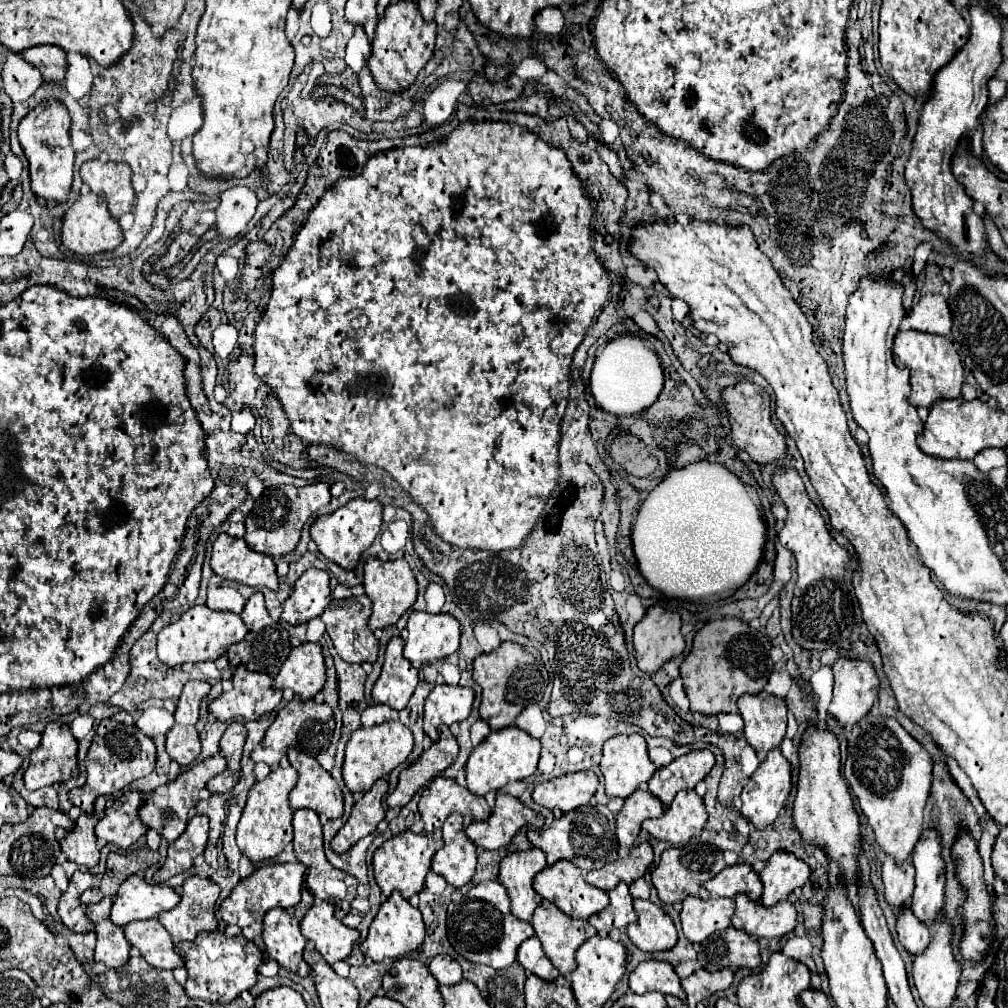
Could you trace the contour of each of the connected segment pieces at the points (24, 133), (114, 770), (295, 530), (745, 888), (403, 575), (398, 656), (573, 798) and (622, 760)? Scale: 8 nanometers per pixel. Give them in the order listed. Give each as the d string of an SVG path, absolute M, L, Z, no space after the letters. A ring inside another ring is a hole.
M44 100L38 104L18 126L18 138L24 148L26 160L30 162L32 192L42 200L64 202L72 186L72 166L74 166L74 148L70 144L70 114L60 100Z
M102 720L94 738L90 752L86 756L86 768L88 768L88 780L82 788L70 790L70 802L78 806L82 812L92 812L94 802L98 796L108 796L120 792L130 782L148 776L154 770L156 764L156 746L152 738L142 734L136 726L126 726L116 720Z
M316 482L308 484L302 488L294 486L278 486L278 488L268 488L262 492L262 496L254 502L254 508L246 516L246 544L262 554L270 556L284 556L290 554L298 540L300 532L310 516L314 516L320 508L324 508L330 502L330 486L326 482Z
M736 864L724 868L718 876L706 882L706 890L710 894L732 898L736 894L746 894L752 900L762 896L762 882L758 874L748 864Z
M368 558L364 562L364 588L366 588L366 596L374 604L374 612L368 622L370 630L378 630L378 628L396 624L398 618L406 610L412 608L412 604L416 602L416 596L418 596L418 584L416 584L414 572L410 570L410 566L404 558L396 558L396 560L388 560L388 562L382 562L380 558Z
M394 636L386 648L382 674L372 688L372 700L402 710L418 684L418 670L402 656L404 640Z
M572 772L572 774L564 774L560 778L538 784L534 788L534 792L532 792L532 798L534 798L536 804L540 804L540 806L544 806L548 810L558 808L560 812L568 812L568 810L574 810L578 806L588 804L590 798L596 792L596 786L598 786L598 776L594 772Z
M620 734L604 744L600 770L606 782L606 796L626 798L652 778L656 766L648 758L646 740L640 734Z

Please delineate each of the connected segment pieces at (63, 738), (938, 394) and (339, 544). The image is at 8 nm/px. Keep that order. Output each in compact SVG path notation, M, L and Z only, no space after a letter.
M50 722L42 734L40 746L30 754L30 766L24 772L28 790L52 786L78 778L78 740L72 736L68 724Z
M906 330L906 332L896 334L892 352L894 352L894 362L900 368L910 370L910 386L912 386L910 404L912 406L930 408L930 404L934 404L938 398L958 398L960 396L960 388L964 384L964 368L962 368L962 360L954 344L950 342L950 338Z
M354 498L346 506L338 508L332 514L318 516L310 528L310 536L316 542L318 550L332 560L334 564L342 566L344 570L354 570L362 552L370 548L374 538L380 534L382 526L382 504L380 500L366 500L366 498Z

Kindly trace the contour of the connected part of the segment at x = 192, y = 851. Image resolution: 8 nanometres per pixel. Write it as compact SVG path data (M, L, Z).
M196 814L188 822L184 834L174 844L168 846L166 862L156 872L156 880L164 882L180 872L186 872L192 866L194 858L204 852L206 840L208 840L208 816Z

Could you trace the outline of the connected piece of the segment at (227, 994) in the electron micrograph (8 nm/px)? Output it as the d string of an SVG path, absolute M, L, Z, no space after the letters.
M220 930L200 932L192 942L176 944L174 950L184 958L184 966L188 970L188 980L184 984L186 996L218 1004L232 1002L242 990L250 990L256 984L256 968L264 960L264 954L252 940L244 936L228 938Z

